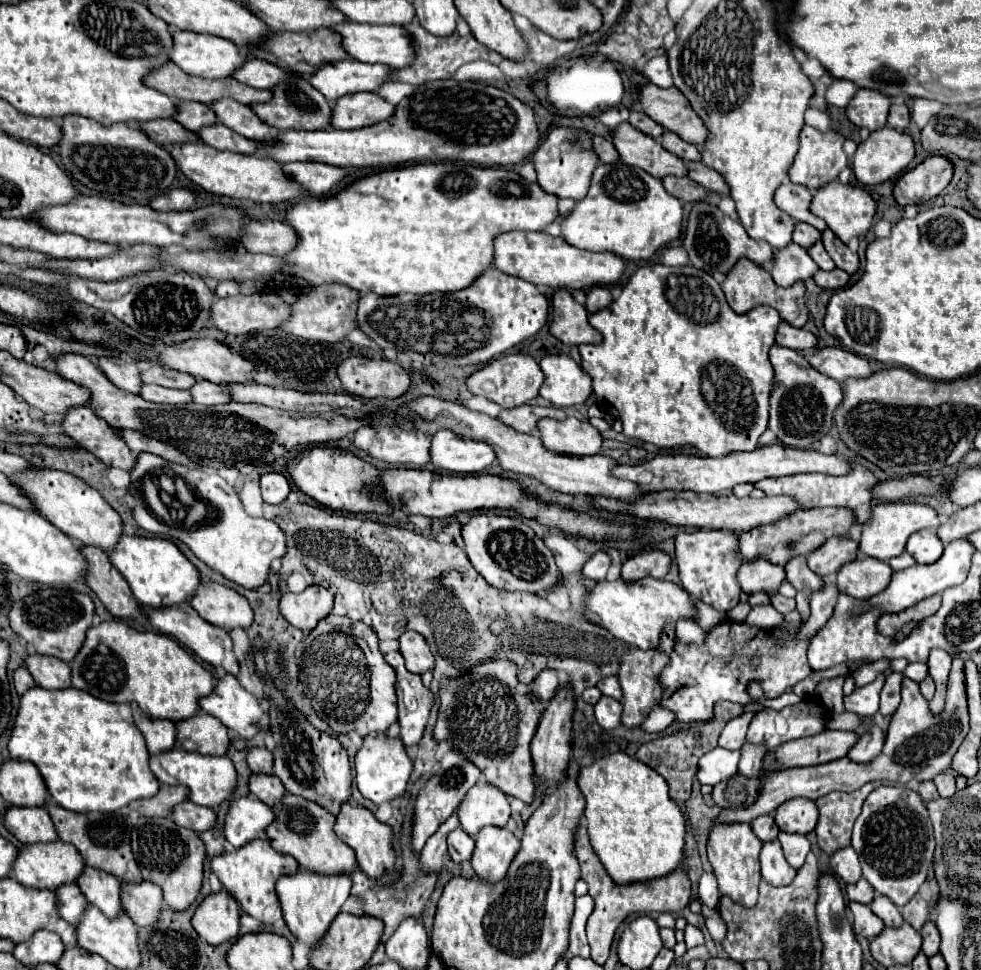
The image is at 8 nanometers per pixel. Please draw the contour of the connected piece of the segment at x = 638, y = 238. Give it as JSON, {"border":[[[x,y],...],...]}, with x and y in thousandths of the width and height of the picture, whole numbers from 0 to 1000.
{"border":[[[632,165],[610,169],[597,204],[571,229],[573,247],[601,260],[624,260],[636,268],[661,268],[673,256],[693,245],[695,210],[683,202],[675,188]]]}

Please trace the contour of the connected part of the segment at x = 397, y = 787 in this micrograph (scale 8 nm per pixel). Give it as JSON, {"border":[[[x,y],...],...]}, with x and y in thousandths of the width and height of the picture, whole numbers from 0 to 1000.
{"border":[[[391,757],[375,759],[375,761],[371,761],[369,771],[363,775],[361,796],[363,796],[361,804],[363,804],[367,819],[371,823],[377,823],[383,829],[389,829],[389,827],[398,827],[412,819],[418,796],[420,796],[420,784],[416,781],[408,761],[396,761]]]}

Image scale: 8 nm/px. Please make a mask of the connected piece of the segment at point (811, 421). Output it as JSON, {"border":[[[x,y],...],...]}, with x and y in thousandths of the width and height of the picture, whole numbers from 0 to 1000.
{"border":[[[789,355],[785,359],[785,375],[789,379],[789,398],[785,406],[783,441],[793,454],[807,462],[826,462],[848,441],[848,429],[858,414],[858,400],[852,392],[830,381],[818,365]]]}

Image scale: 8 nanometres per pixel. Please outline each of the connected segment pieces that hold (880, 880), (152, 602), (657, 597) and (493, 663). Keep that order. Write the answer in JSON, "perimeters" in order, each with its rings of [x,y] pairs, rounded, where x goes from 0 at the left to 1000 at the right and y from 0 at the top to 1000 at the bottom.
{"perimeters":[[[[901,808],[887,816],[871,849],[869,872],[877,882],[879,903],[891,918],[905,924],[913,934],[926,932],[944,907],[952,880],[950,849],[936,816],[915,808]]],[[[124,548],[122,557],[110,571],[114,584],[128,596],[133,602],[133,608],[137,616],[155,627],[165,627],[181,621],[192,621],[194,612],[202,606],[204,594],[202,588],[194,581],[194,577],[175,561],[173,557],[167,555],[145,555],[145,553],[133,553]]],[[[634,596],[626,600],[614,598],[597,608],[595,621],[597,639],[612,643],[612,647],[626,654],[626,658],[646,664],[652,670],[665,670],[671,666],[679,641],[691,641],[691,637],[709,639],[709,627],[703,612],[693,604],[671,596],[656,596],[652,600],[638,600]]],[[[497,678],[475,695],[455,701],[446,713],[446,744],[442,763],[459,763],[493,798],[495,806],[536,829],[544,825],[544,788],[540,763],[546,757],[555,726],[542,713],[528,713],[526,685],[518,678]]]]}

